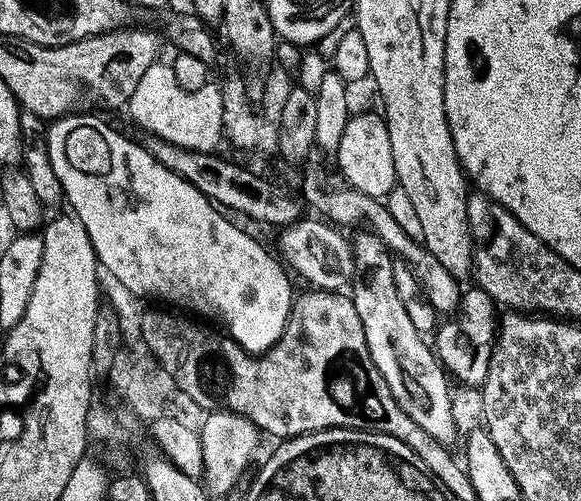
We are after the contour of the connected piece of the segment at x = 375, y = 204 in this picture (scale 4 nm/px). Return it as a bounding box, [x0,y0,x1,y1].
[299,170,462,315]

